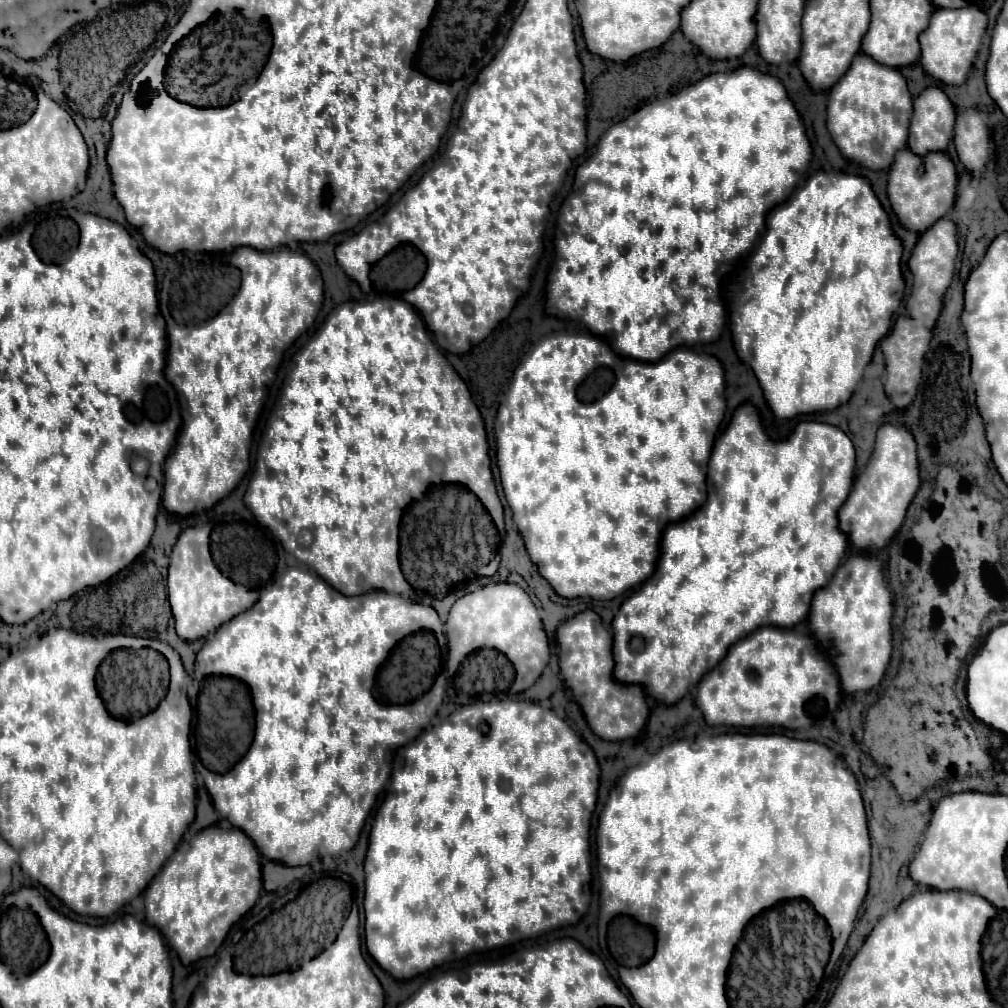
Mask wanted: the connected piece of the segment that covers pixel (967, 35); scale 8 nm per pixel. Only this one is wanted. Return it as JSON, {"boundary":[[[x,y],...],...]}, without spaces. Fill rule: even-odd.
{"boundary":[[[937,8],[931,24],[921,32],[921,64],[925,72],[945,84],[963,84],[987,30],[987,14],[979,8]]]}

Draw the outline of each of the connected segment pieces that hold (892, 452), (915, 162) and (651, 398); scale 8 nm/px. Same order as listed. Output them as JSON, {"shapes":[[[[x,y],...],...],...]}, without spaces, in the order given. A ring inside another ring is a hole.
{"shapes":[[[[883,424],[877,430],[875,448],[869,464],[855,480],[845,504],[839,510],[839,526],[849,536],[857,550],[881,550],[887,540],[899,530],[907,508],[919,490],[919,460],[915,436],[899,424]]],[[[909,148],[897,152],[889,172],[889,200],[901,224],[915,232],[925,232],[939,218],[943,218],[955,202],[957,168],[945,152],[927,152],[927,156],[915,156]]],[[[559,332],[547,336],[543,342],[537,344],[531,356],[515,370],[513,382],[503,398],[503,404],[497,410],[497,464],[501,472],[501,486],[513,510],[513,520],[519,532],[523,532],[525,548],[533,564],[537,564],[541,576],[555,588],[559,596],[589,596],[597,600],[611,600],[641,584],[643,580],[647,580],[647,576],[651,576],[651,572],[655,572],[655,564],[659,558],[659,540],[663,536],[663,530],[671,522],[677,522],[693,514],[707,498],[707,460],[713,448],[717,428],[725,416],[725,406],[725,378],[721,362],[715,356],[697,354],[691,348],[675,348],[659,362],[651,364],[621,358],[603,338],[591,332]]]]}

